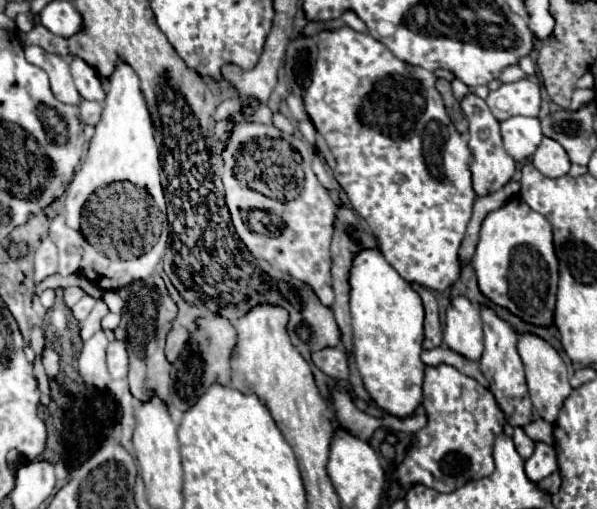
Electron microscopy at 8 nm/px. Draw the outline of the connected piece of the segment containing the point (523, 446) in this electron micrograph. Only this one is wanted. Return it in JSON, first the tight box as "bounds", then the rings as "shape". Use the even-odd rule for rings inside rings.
{"bounds":[514,429,536,459],"shape":[[[514,429],[514,445],[516,445],[516,451],[520,453],[522,459],[528,459],[532,453],[534,453],[534,447],[536,443],[522,431],[522,429]]]}

